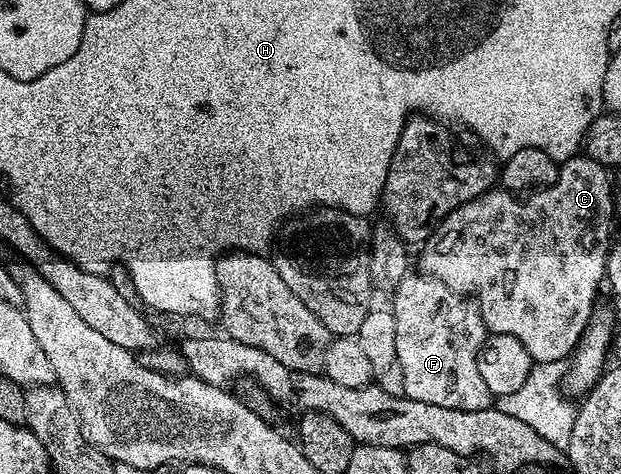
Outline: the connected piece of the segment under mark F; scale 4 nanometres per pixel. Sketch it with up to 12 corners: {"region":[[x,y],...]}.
{"region":[[431,275],[394,284],[403,394],[476,411],[489,332]]}

